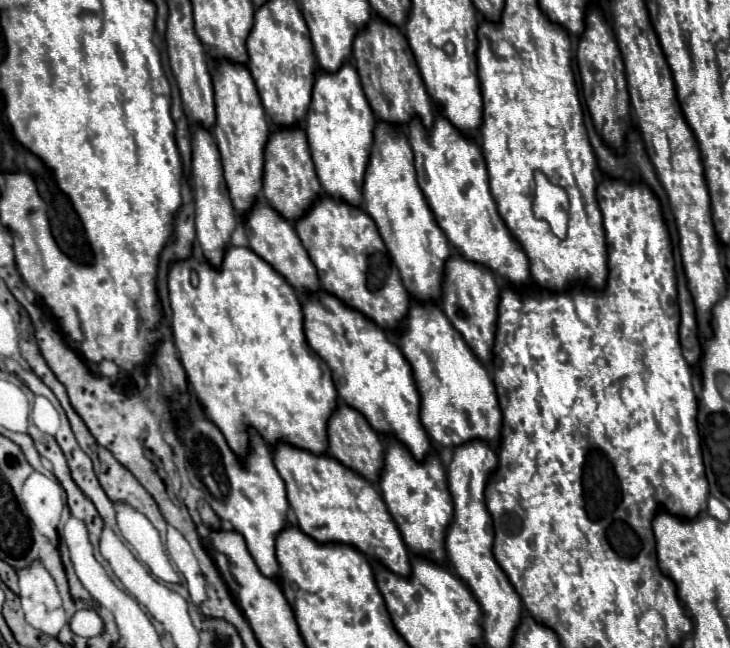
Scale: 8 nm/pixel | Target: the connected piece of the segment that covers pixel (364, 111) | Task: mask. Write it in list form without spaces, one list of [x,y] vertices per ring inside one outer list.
[[[346,63],[338,73],[318,71],[304,131],[324,193],[340,201],[348,201],[348,205],[360,207],[364,173],[374,141],[374,129],[376,117],[364,97],[356,69]]]

